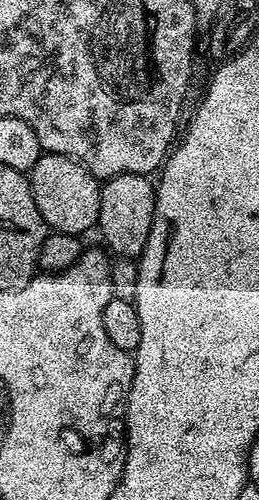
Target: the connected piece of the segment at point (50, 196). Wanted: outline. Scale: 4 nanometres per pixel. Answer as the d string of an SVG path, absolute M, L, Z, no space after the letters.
M41 154L34 167L28 171L32 200L36 200L36 208L40 208L40 216L44 216L47 227L60 234L85 235L85 230L94 230L100 216L100 196L102 187L99 179L88 172L76 160L59 154Z

